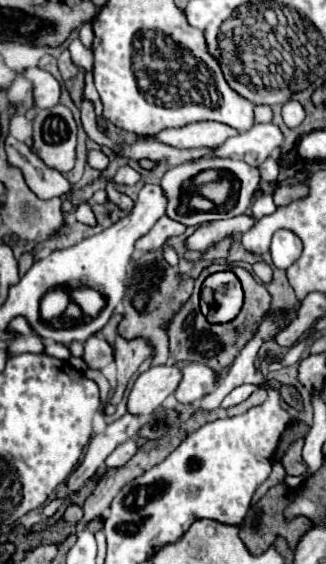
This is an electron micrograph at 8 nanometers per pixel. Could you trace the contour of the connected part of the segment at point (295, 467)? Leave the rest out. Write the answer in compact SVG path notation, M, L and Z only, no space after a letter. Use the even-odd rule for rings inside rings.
M295 441L295 443L287 449L285 457L281 459L281 463L283 463L283 467L285 467L285 471L287 471L289 475L299 475L299 473L303 473L303 471L307 469L305 463L303 463L303 459L301 459L301 447L303 447L303 441Z

